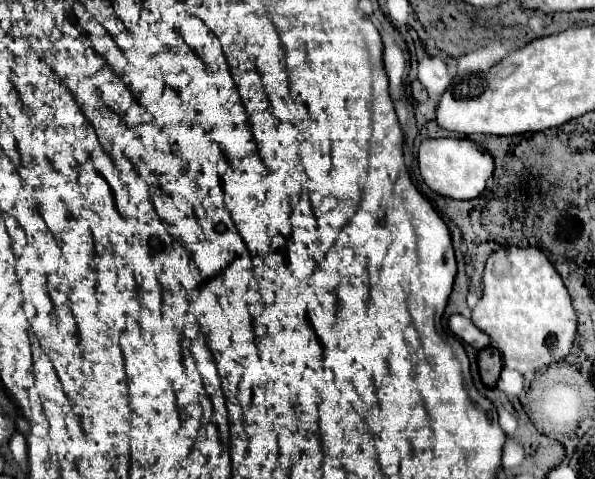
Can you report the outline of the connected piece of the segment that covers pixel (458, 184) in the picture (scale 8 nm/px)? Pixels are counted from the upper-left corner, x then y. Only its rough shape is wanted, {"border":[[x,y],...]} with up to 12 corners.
{"border":[[469,138],[425,140],[425,184],[455,200],[477,198],[495,170]]}

